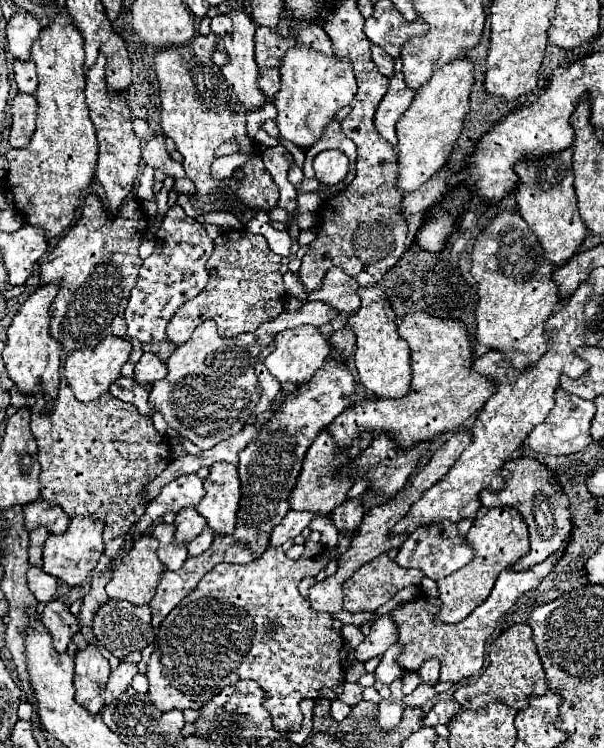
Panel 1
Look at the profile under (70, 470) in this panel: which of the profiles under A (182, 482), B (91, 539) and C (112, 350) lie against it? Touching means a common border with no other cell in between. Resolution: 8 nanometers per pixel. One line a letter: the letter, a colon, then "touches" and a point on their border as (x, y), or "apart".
A: touches (139, 518)
B: touches (93, 519)
C: touches (80, 400)

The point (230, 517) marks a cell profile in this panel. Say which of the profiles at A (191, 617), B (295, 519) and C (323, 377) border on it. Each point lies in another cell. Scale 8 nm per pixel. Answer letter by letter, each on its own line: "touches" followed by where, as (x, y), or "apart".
A: apart
B: apart
C: touches (238, 506)

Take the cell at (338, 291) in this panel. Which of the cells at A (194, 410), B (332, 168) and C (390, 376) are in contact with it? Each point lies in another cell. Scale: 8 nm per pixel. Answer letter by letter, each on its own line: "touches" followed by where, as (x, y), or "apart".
A: touches (325, 304)
B: apart
C: touches (359, 299)

